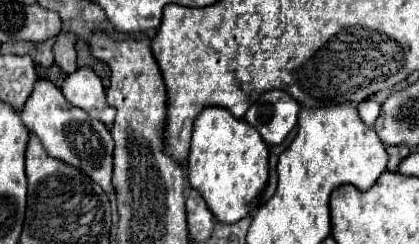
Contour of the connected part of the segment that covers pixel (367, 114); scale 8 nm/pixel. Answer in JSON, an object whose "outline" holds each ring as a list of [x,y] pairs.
{"outline":[[[366,99],[366,101],[362,101],[360,105],[358,105],[358,113],[360,113],[360,117],[362,117],[362,121],[364,123],[368,123],[370,127],[374,125],[374,121],[378,119],[378,115],[380,115],[380,103],[378,101],[372,101],[372,99]]]}

